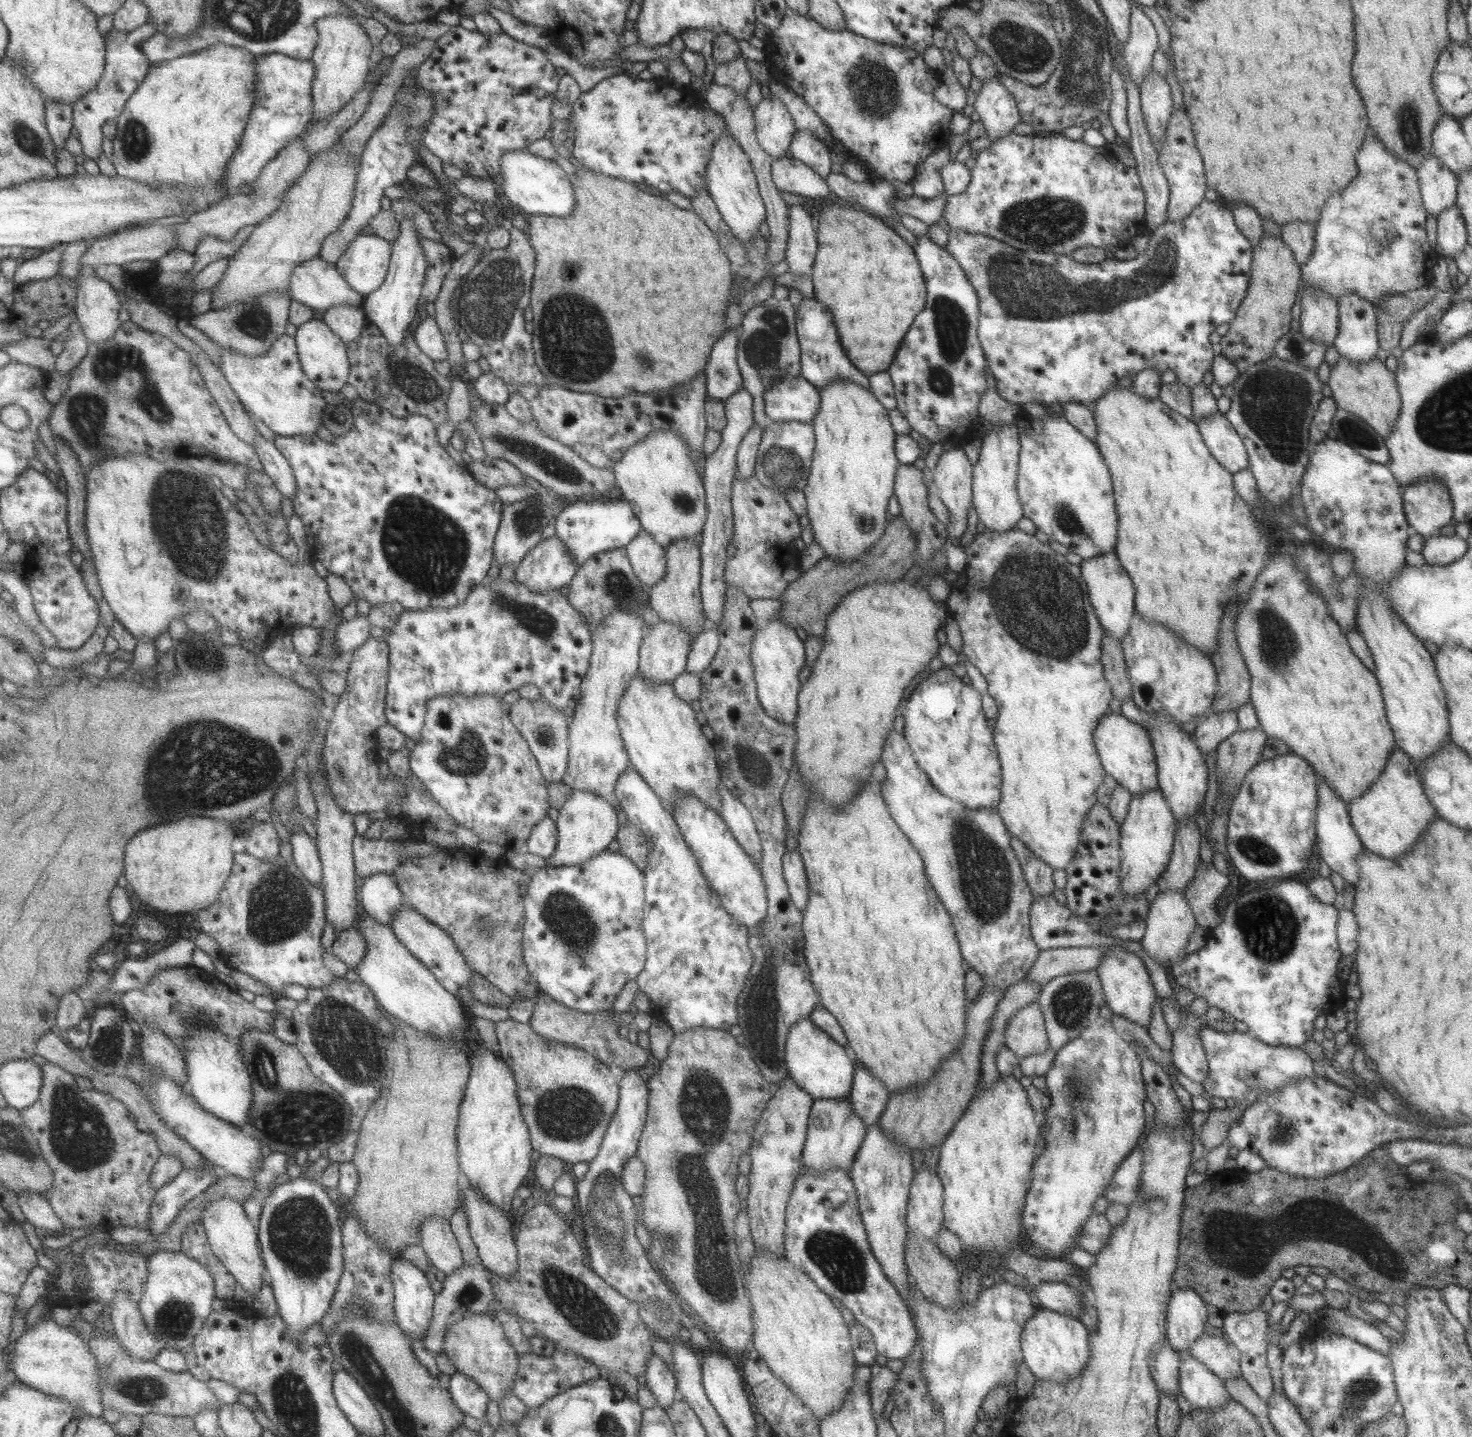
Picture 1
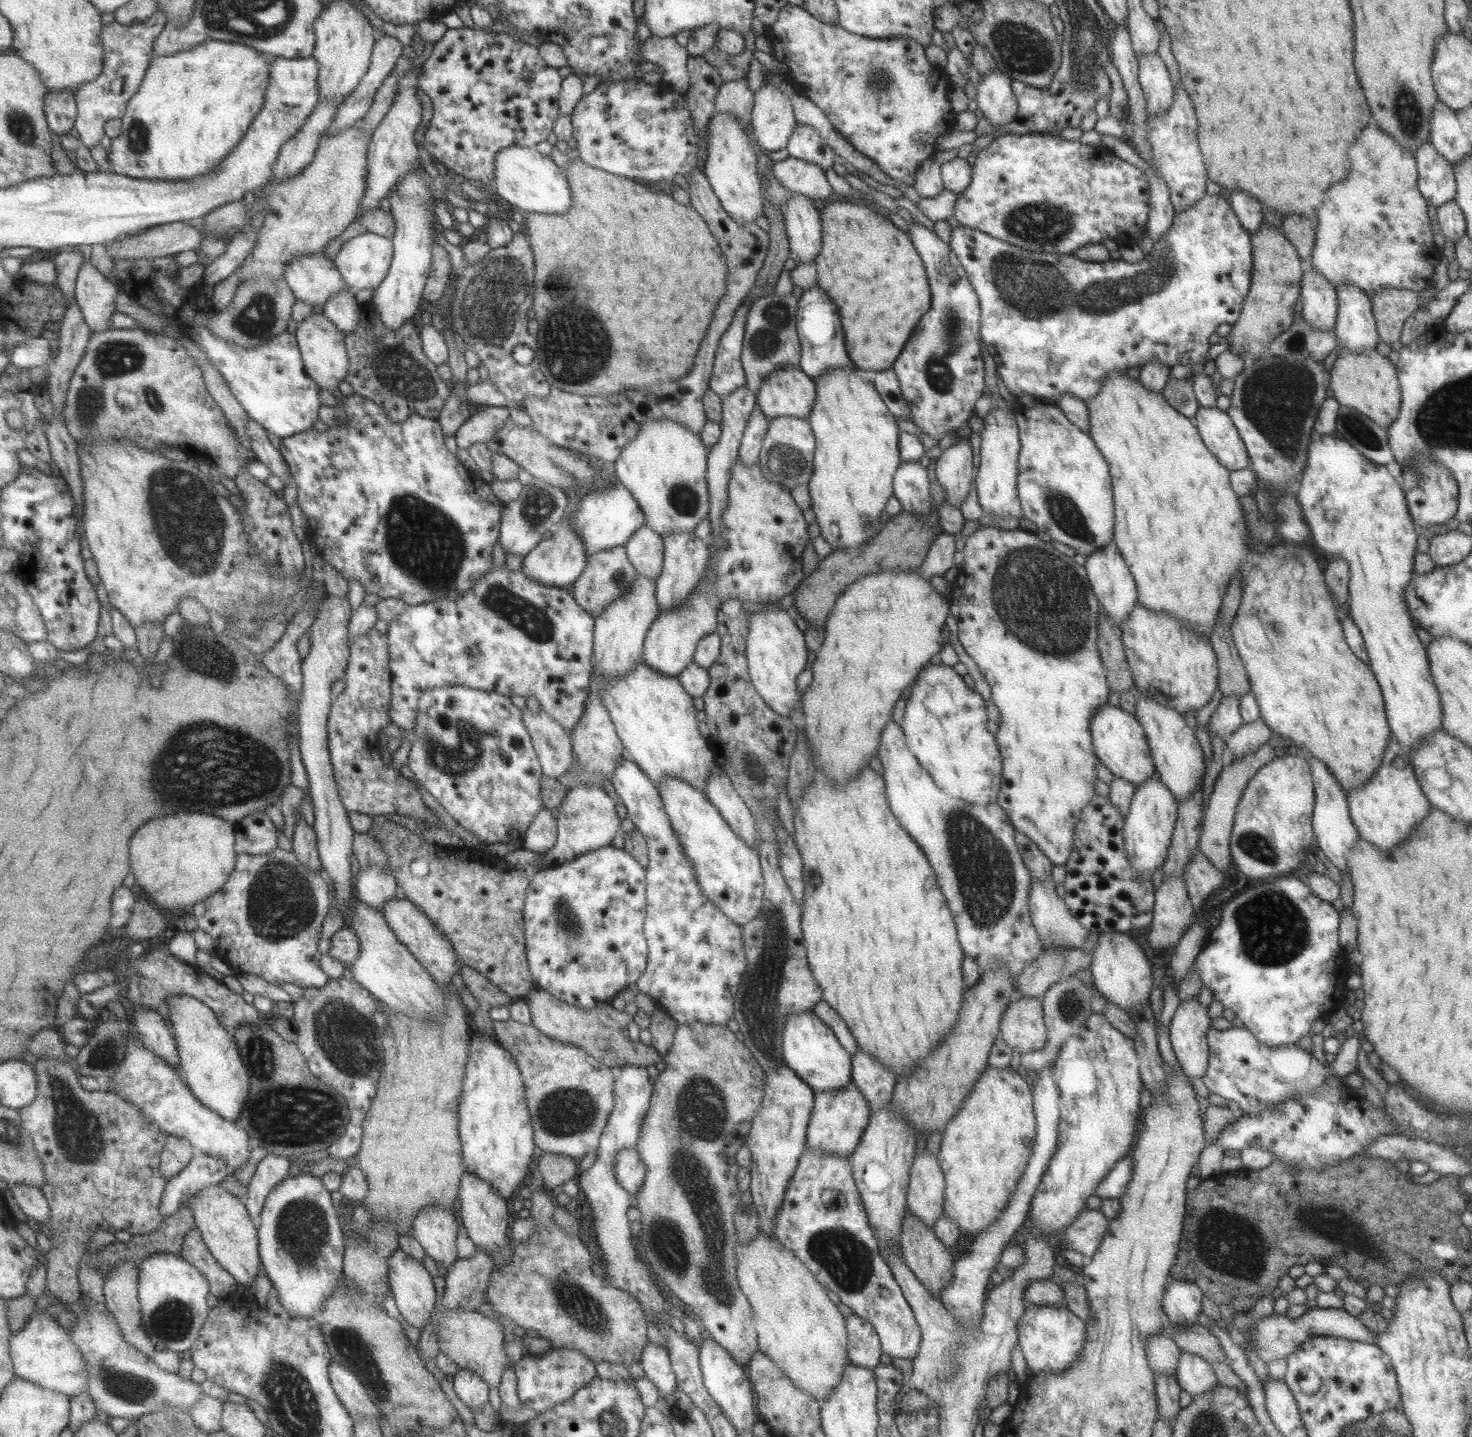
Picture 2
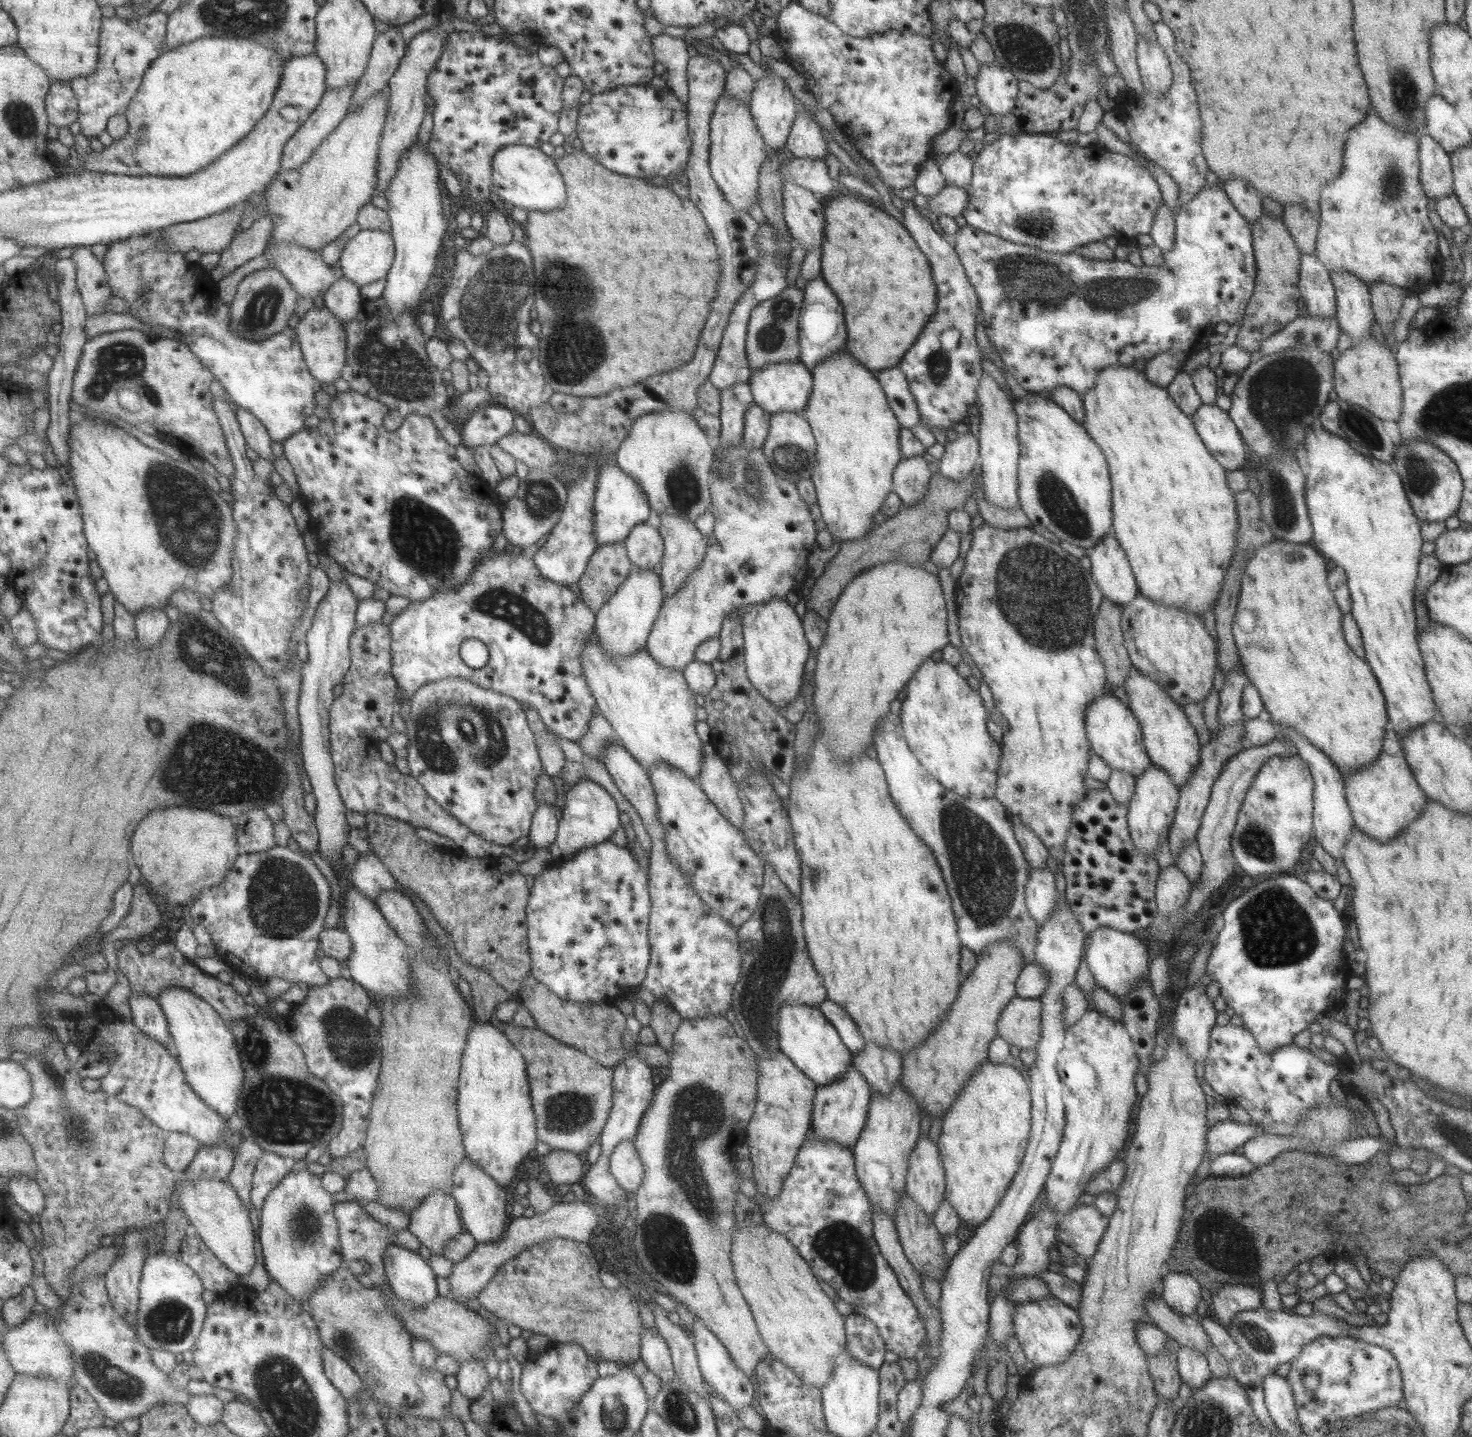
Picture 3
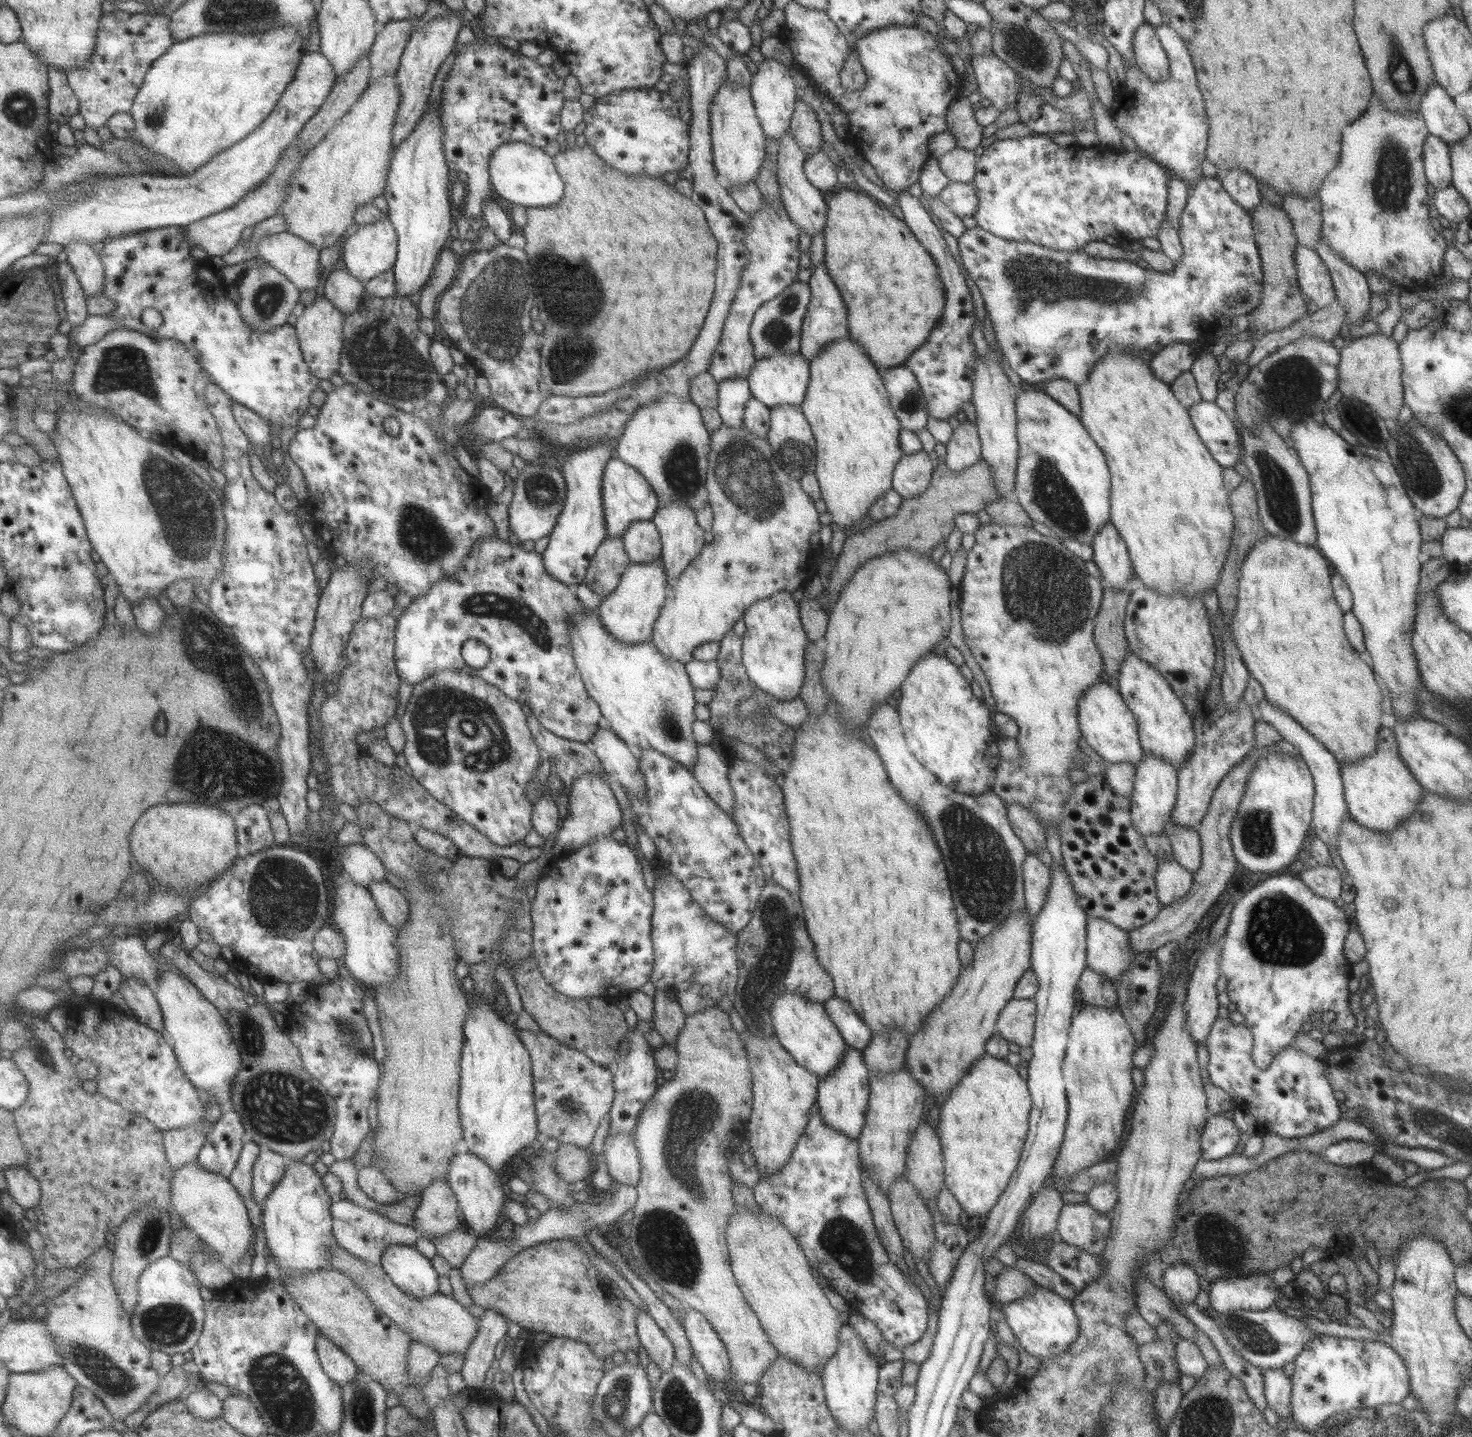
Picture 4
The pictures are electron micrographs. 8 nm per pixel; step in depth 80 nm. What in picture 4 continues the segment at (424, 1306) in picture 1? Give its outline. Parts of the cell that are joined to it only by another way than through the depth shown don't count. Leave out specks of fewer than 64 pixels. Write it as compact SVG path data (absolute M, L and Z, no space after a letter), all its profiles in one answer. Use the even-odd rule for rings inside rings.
M388 1246L382 1252L380 1264L392 1283L411 1298L427 1298L438 1292L438 1275L415 1246Z

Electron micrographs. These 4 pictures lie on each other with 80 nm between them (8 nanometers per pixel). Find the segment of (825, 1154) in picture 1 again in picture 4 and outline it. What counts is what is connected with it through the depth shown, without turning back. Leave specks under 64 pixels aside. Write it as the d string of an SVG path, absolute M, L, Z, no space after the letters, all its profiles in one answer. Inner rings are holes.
M847 1046L837 1069L827 1077L818 1080L814 1108L816 1108L816 1112L821 1117L821 1121L829 1129L845 1135L847 1139L857 1140L864 1126L865 1113L868 1109L868 1097L869 1071L867 1071L867 1067L863 1063L861 1050Z

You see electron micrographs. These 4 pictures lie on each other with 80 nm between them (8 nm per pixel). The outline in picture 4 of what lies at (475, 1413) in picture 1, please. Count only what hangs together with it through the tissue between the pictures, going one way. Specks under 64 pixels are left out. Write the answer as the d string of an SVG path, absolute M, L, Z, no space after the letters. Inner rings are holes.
M485 1308L483 1315L478 1317L478 1331L464 1355L459 1374L467 1388L481 1386L485 1372L494 1358L496 1345L502 1341L507 1332L508 1322L498 1310Z

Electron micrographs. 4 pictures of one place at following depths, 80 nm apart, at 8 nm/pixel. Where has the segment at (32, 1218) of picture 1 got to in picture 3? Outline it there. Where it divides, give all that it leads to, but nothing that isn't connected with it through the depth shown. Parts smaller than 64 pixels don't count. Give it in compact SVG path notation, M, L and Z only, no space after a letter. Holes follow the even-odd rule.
M14 1176L9 1182L8 1193L16 1204L33 1217L41 1217L47 1209L46 1194L35 1178Z

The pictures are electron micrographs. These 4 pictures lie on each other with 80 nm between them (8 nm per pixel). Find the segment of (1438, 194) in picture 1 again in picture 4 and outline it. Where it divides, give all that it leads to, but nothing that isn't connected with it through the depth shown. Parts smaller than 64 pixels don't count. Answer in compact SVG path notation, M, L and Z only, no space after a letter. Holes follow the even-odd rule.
M1428 135L1423 142L1421 156L1425 180L1434 190L1443 190L1452 184L1449 149L1449 145L1432 135Z

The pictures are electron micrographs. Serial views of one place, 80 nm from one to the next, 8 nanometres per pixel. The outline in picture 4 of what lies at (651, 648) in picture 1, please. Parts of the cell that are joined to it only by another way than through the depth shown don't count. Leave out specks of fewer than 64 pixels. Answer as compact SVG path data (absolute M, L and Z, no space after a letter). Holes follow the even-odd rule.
M719 426L717 430L710 432L710 451L707 455L708 465L706 470L706 491L708 494L708 504L712 510L712 528L713 539L709 543L704 543L700 553L695 560L689 563L689 566L677 577L677 581L667 586L667 598L665 604L659 612L657 620L653 624L653 630L650 634L650 642L657 649L659 655L671 659L671 661L679 661L679 663L687 663L692 660L693 650L705 642L719 642L727 630L733 629L735 624L741 622L743 614L753 602L765 599L777 592L791 593L795 590L803 588L803 586L817 574L817 560L819 554L822 554L822 545L819 542L819 528L821 524L817 519L817 511L813 507L811 500L803 490L800 489L798 479L789 476L783 472L780 464L772 457L770 446L765 438L757 438L754 434L748 432L744 426L739 428L729 428L728 426Z

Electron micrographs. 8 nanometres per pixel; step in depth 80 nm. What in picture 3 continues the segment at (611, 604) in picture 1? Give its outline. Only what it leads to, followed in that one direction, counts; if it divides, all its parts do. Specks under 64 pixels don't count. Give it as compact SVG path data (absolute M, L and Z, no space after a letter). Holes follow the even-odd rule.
M612 542L597 547L577 582L579 600L593 614L597 613L604 602L615 594L619 584L627 579L632 569L623 543Z

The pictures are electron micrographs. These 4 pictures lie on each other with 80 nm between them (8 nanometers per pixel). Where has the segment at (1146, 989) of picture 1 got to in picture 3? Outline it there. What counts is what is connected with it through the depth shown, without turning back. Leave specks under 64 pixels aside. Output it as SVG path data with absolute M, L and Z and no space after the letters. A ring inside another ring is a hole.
M1099 926L1089 936L1091 941L1085 951L1085 960L1094 982L1115 998L1121 999L1140 978L1148 976L1149 962L1152 954L1148 948L1135 936L1135 932L1121 932L1113 927Z

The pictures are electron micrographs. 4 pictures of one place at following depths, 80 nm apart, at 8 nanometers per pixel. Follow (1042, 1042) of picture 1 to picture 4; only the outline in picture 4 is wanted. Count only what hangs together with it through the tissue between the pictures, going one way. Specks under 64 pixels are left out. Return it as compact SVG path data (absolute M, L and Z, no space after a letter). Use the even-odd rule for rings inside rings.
M1012 998L996 1020L999 1036L1019 1047L1030 1047L1034 1037L1036 1004L1033 999Z

